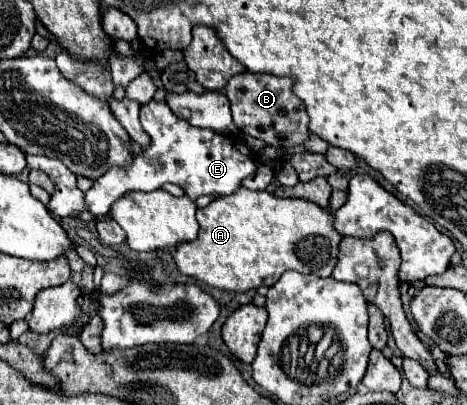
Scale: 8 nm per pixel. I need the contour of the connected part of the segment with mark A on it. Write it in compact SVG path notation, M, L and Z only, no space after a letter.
M238 188L234 194L198 208L200 234L194 242L176 246L174 260L182 274L212 288L234 292L272 284L274 276L278 282L286 270L328 278L338 262L338 244L342 240L342 234L334 234L334 218L330 214L330 210L308 200L276 198L266 190Z

